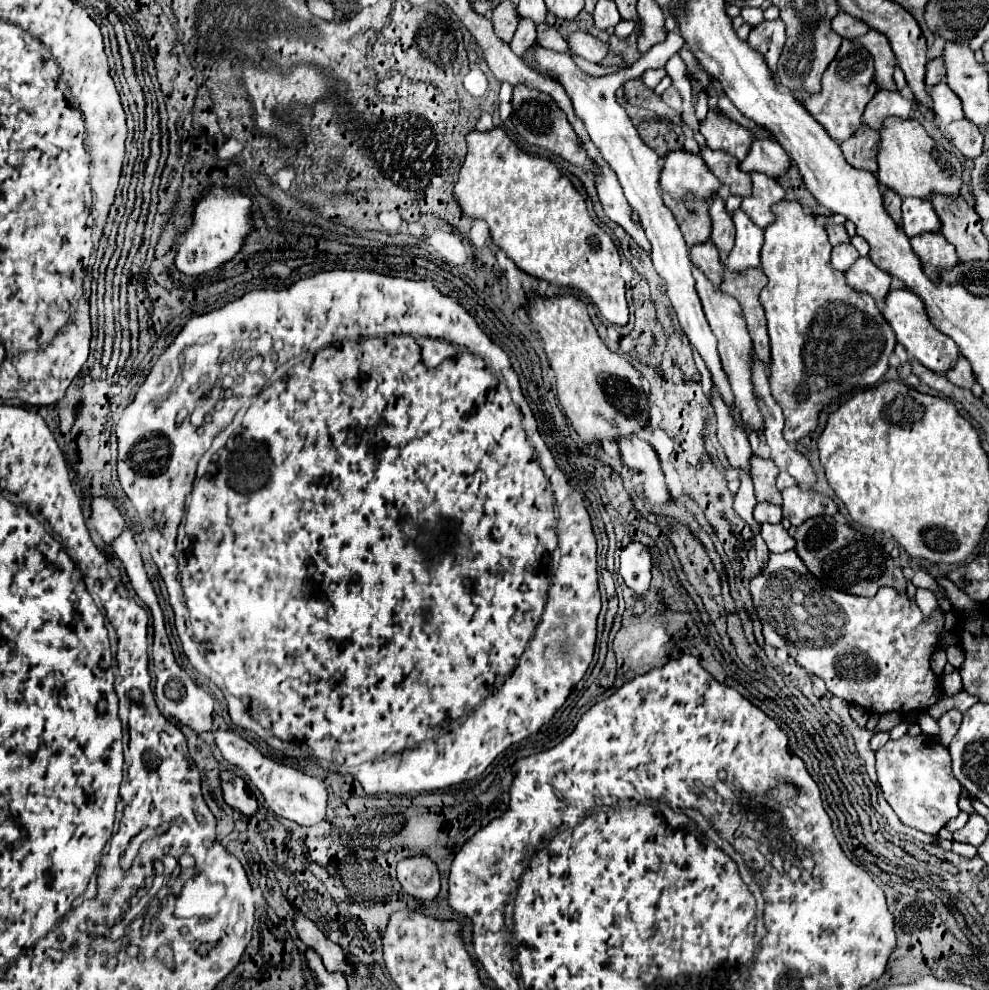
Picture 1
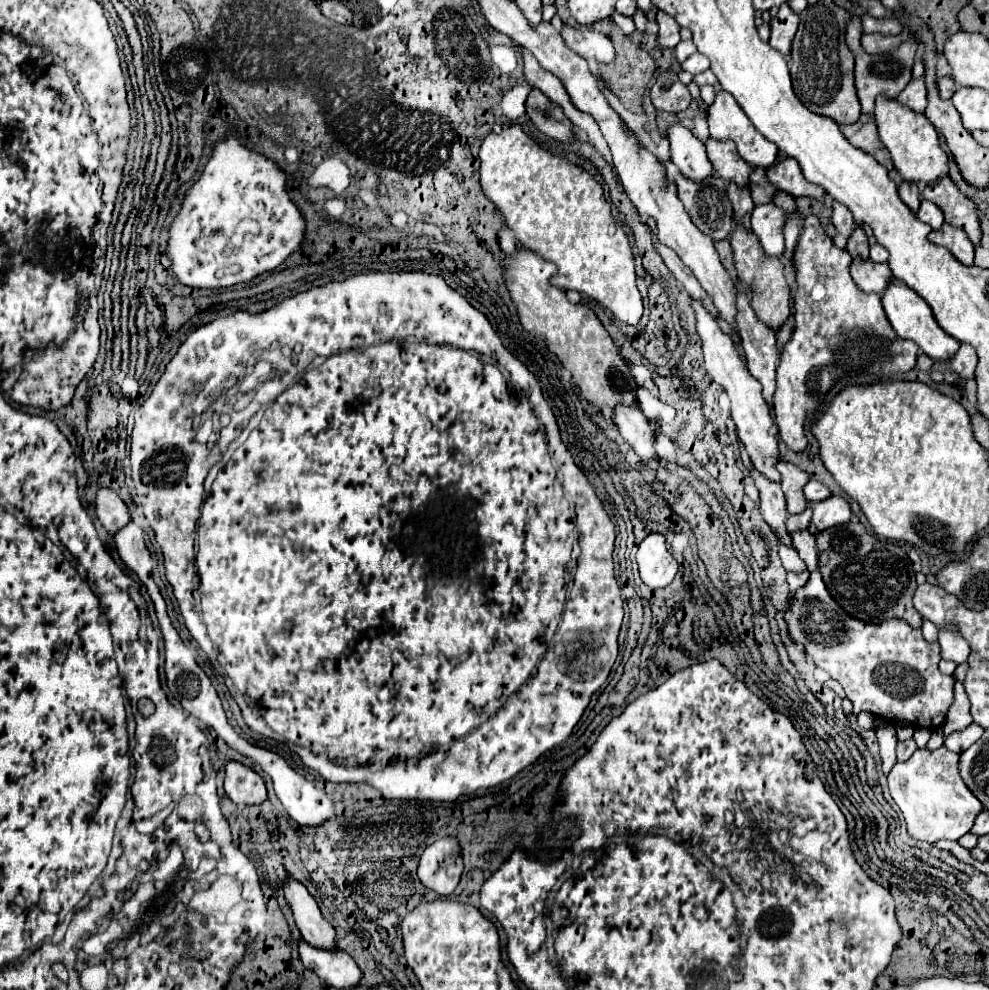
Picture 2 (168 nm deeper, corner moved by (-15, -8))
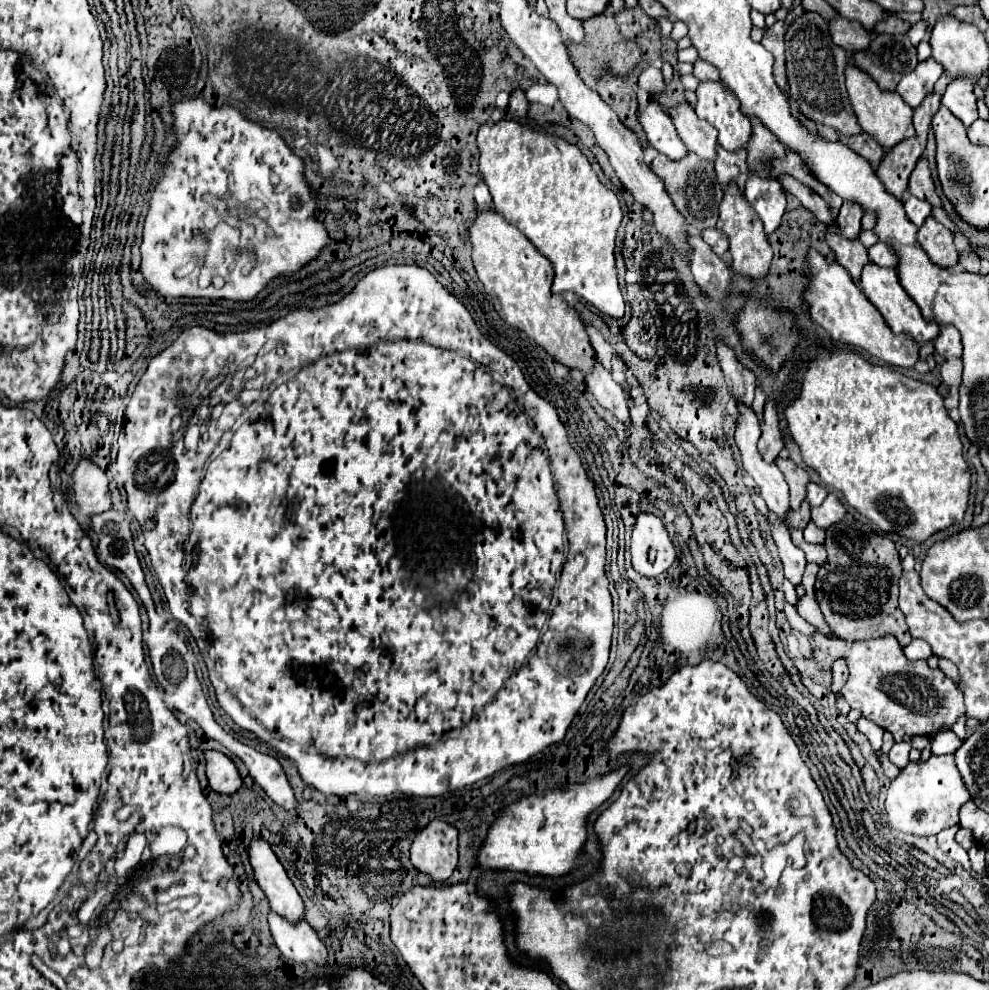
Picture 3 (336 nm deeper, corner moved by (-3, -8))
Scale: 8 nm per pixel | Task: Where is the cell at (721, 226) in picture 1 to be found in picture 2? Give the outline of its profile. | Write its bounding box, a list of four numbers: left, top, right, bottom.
[728,182,754,228]

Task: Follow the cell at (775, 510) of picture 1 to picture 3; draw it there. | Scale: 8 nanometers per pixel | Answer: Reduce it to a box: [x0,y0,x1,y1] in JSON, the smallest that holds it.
[784,500,810,530]

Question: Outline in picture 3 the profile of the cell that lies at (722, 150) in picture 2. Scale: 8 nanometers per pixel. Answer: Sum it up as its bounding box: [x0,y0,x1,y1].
[670,104,716,162]

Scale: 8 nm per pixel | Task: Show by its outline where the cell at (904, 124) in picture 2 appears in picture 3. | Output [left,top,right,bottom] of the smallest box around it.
[846,64,916,152]

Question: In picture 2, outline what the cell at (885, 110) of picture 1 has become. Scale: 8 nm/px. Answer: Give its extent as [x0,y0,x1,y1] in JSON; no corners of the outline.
[898,76,928,112]

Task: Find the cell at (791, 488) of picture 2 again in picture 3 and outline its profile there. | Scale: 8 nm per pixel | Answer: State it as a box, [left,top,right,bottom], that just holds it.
[776,458,810,510]

